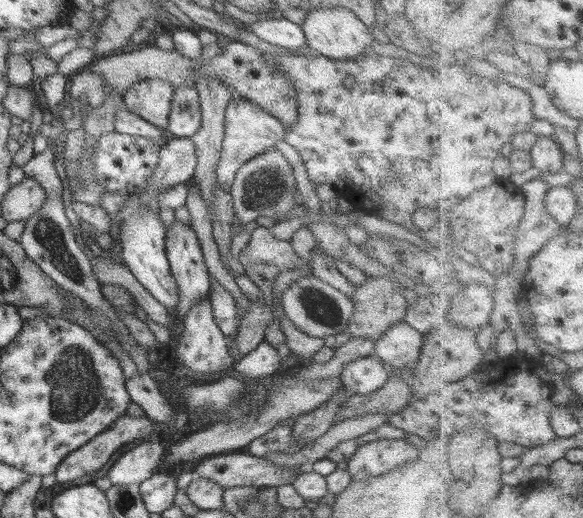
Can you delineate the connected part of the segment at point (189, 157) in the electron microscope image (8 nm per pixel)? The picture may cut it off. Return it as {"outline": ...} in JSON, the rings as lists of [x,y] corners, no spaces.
{"outline":[[[190,138],[165,140],[159,153],[157,169],[149,177],[149,185],[138,193],[139,202],[160,212],[158,205],[160,189],[180,183],[187,184],[194,175],[196,164],[196,148]]]}

